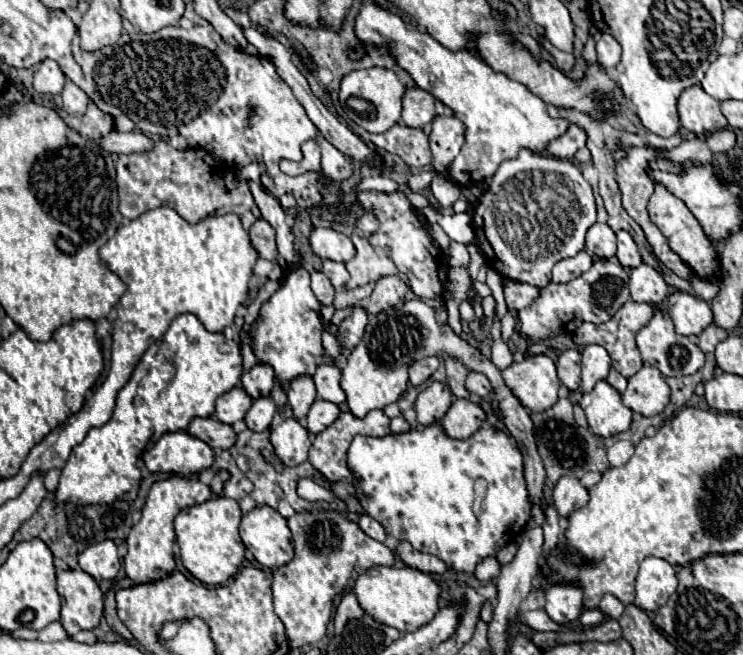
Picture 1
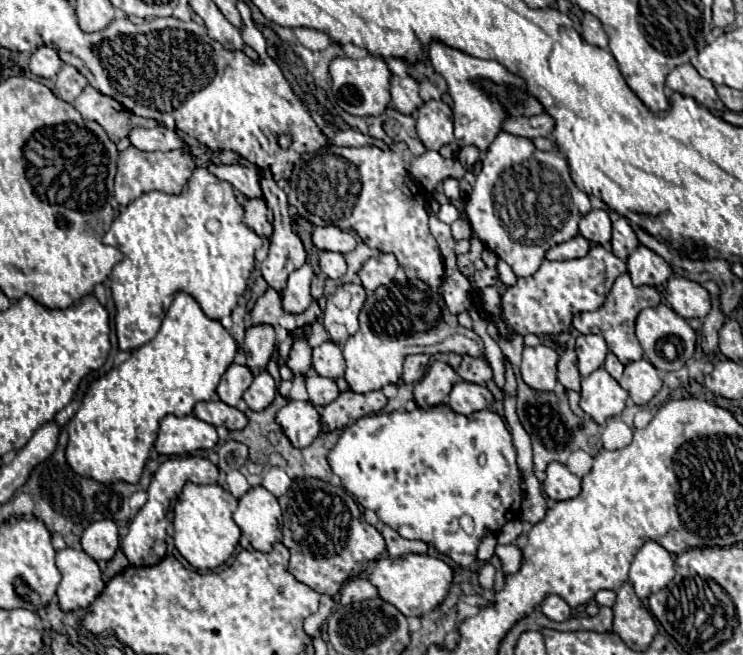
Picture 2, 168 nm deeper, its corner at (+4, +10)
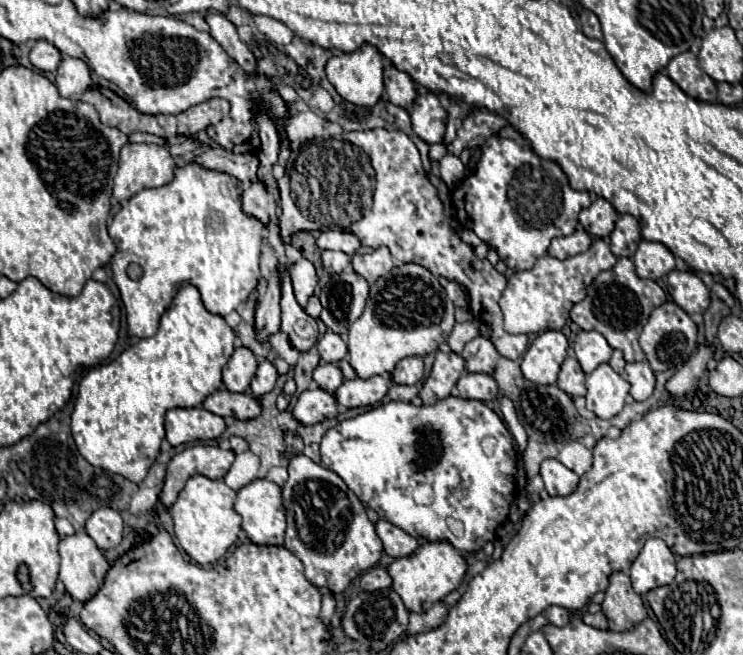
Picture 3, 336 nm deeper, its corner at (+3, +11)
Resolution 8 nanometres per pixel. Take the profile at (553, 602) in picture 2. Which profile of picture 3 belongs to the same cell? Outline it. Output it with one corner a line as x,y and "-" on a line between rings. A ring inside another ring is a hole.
549,607
545,609
545,617
557,627
565,627
569,623
569,611
565,607

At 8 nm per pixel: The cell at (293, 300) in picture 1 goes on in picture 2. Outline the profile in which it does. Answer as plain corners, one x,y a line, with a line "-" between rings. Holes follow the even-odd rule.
304,264
300,270
290,274
288,286
282,294
282,306
286,312
298,314
310,306
310,302
312,302
312,296
310,296
312,278
314,278
314,272
312,272
310,264

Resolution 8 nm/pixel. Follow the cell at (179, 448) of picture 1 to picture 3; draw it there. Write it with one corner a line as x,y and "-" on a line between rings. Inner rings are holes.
203,407
169,409
165,415
165,435
173,447
195,441
211,441
217,439
223,431
223,417
217,417

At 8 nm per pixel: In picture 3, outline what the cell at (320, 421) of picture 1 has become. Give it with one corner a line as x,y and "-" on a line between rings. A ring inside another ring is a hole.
319,363
317,369
313,371
313,379
315,379
315,383
317,383
321,389
325,389
325,391
331,393
331,395
333,395
333,393
341,387
341,383
343,383
343,375
341,375
339,367
337,367
337,365
331,365
331,363

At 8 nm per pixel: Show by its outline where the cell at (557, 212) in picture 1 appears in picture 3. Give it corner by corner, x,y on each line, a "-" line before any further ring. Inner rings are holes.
493,135
481,145
481,159
477,163
475,173
465,177
461,185
451,191
451,199
457,221
463,227
473,229
479,239
495,247
499,259
513,271
531,269
533,261
547,253
547,247
553,237
563,237
577,229
577,217
581,209
591,205
589,193
571,189
567,175
555,161
543,159
529,145
519,145
513,139
505,139
501,135

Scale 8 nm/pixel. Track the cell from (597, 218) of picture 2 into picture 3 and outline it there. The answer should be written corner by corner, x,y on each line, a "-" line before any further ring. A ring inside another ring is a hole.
595,199
591,203
591,207
583,209
579,215
579,223
583,225
583,229
589,235
595,235
599,239
607,239
613,231
613,225
617,221
617,211
613,209
611,203
607,203
605,199

